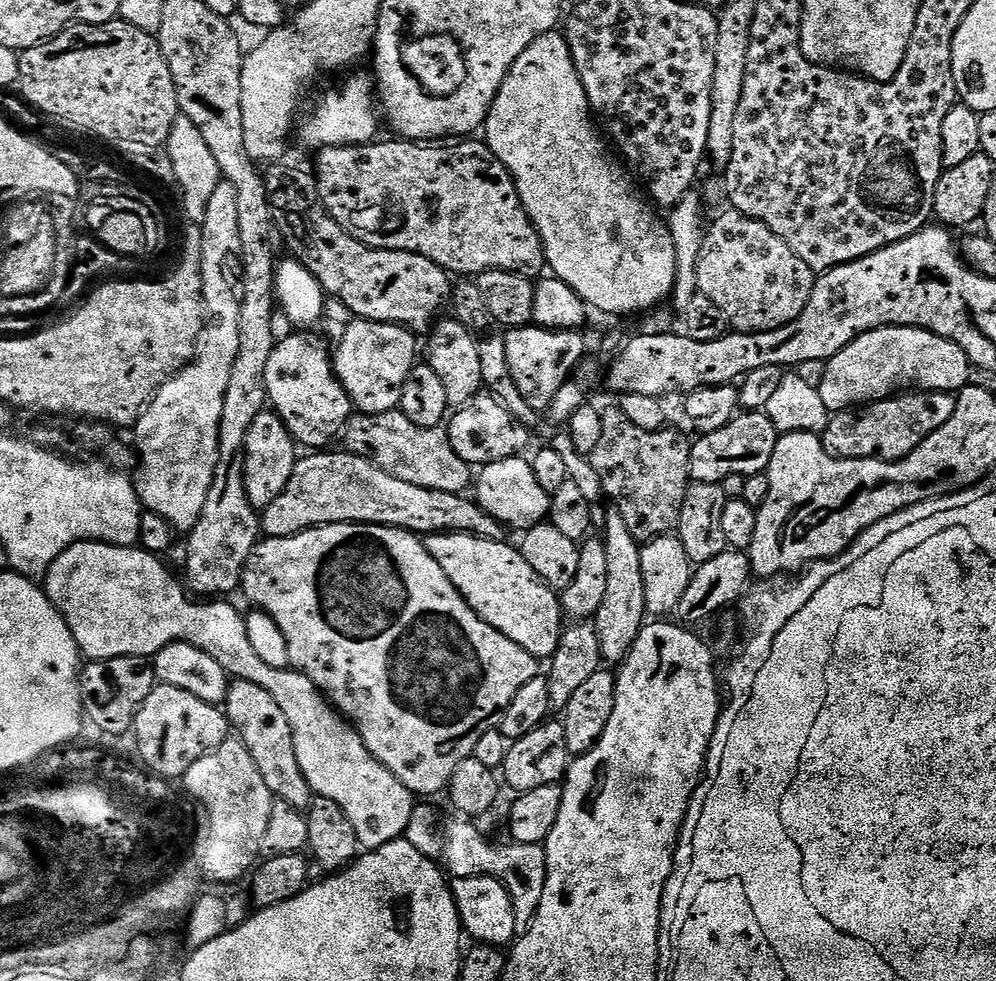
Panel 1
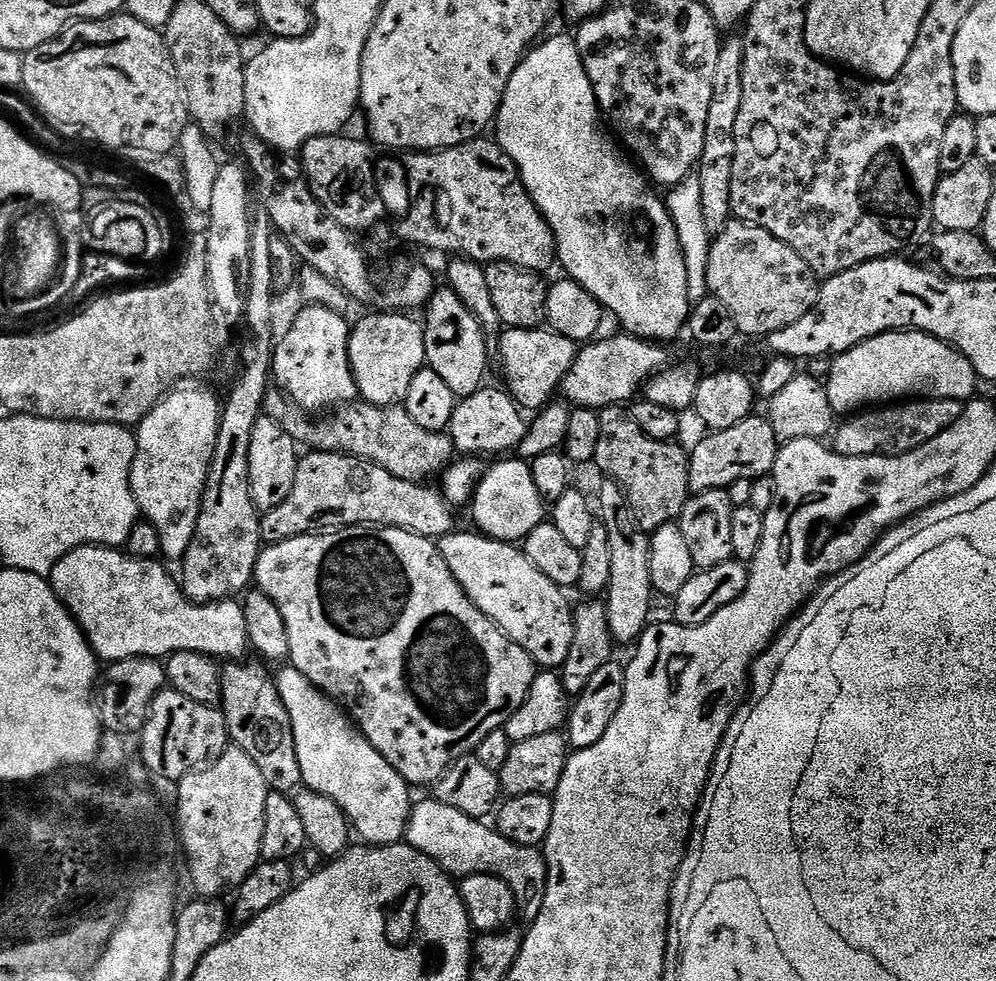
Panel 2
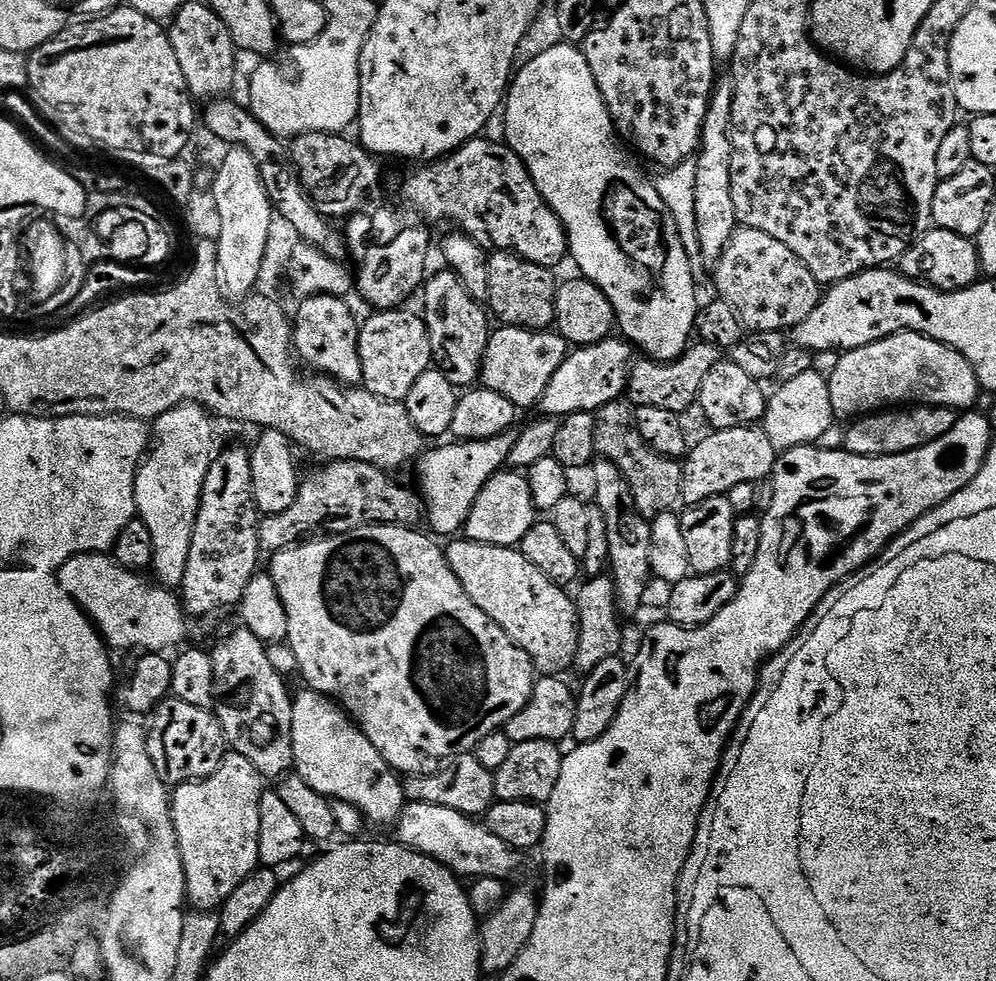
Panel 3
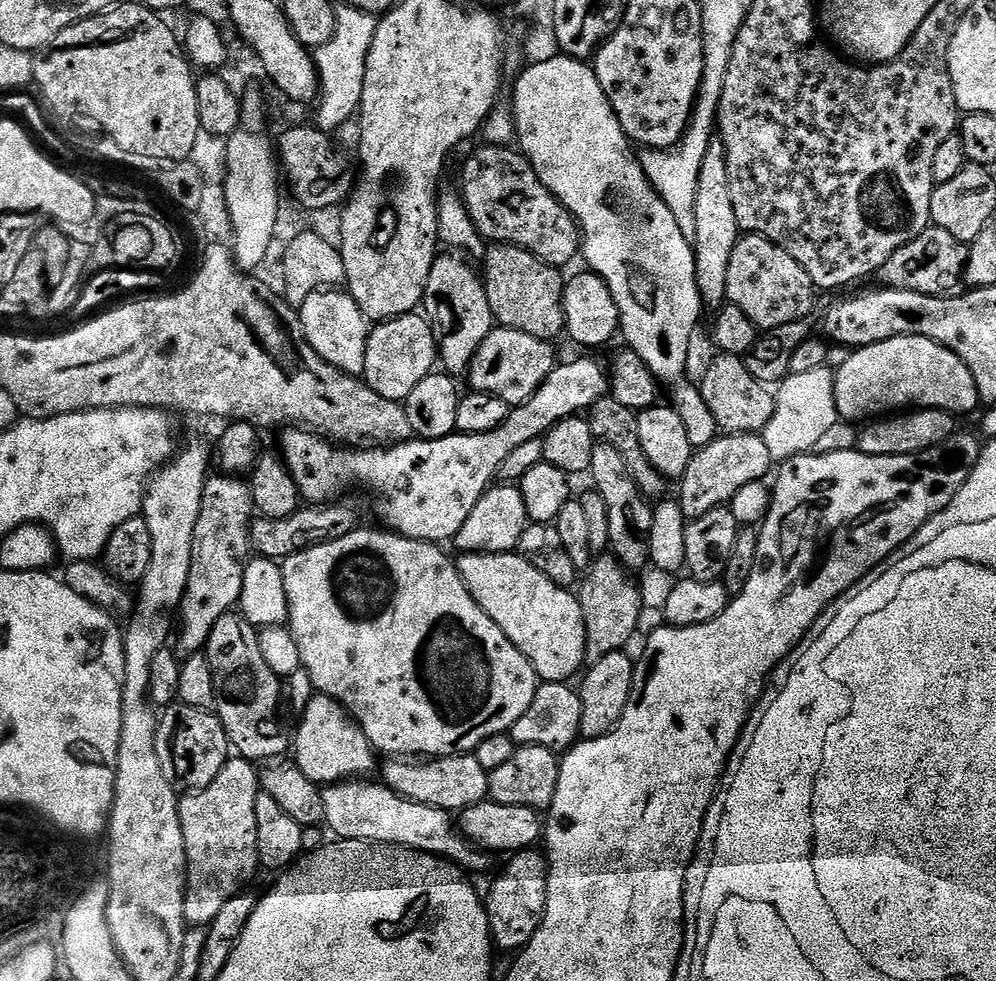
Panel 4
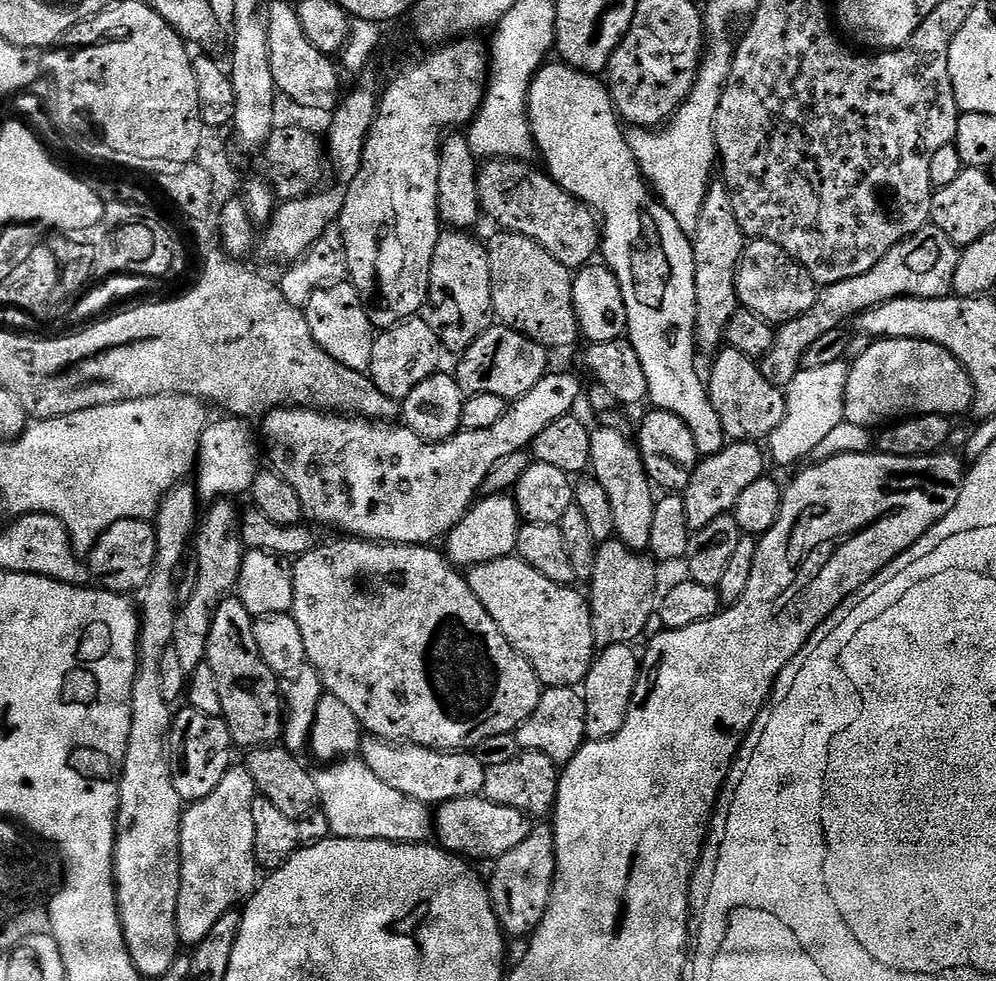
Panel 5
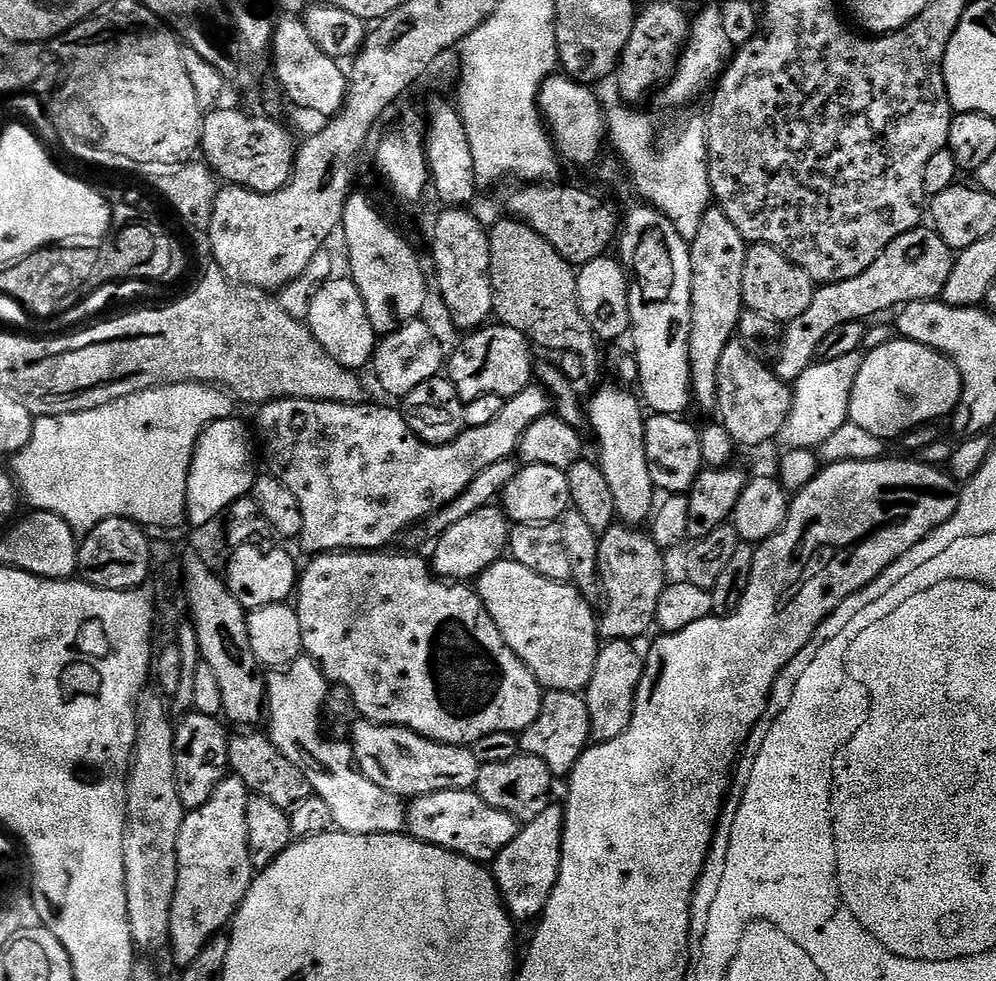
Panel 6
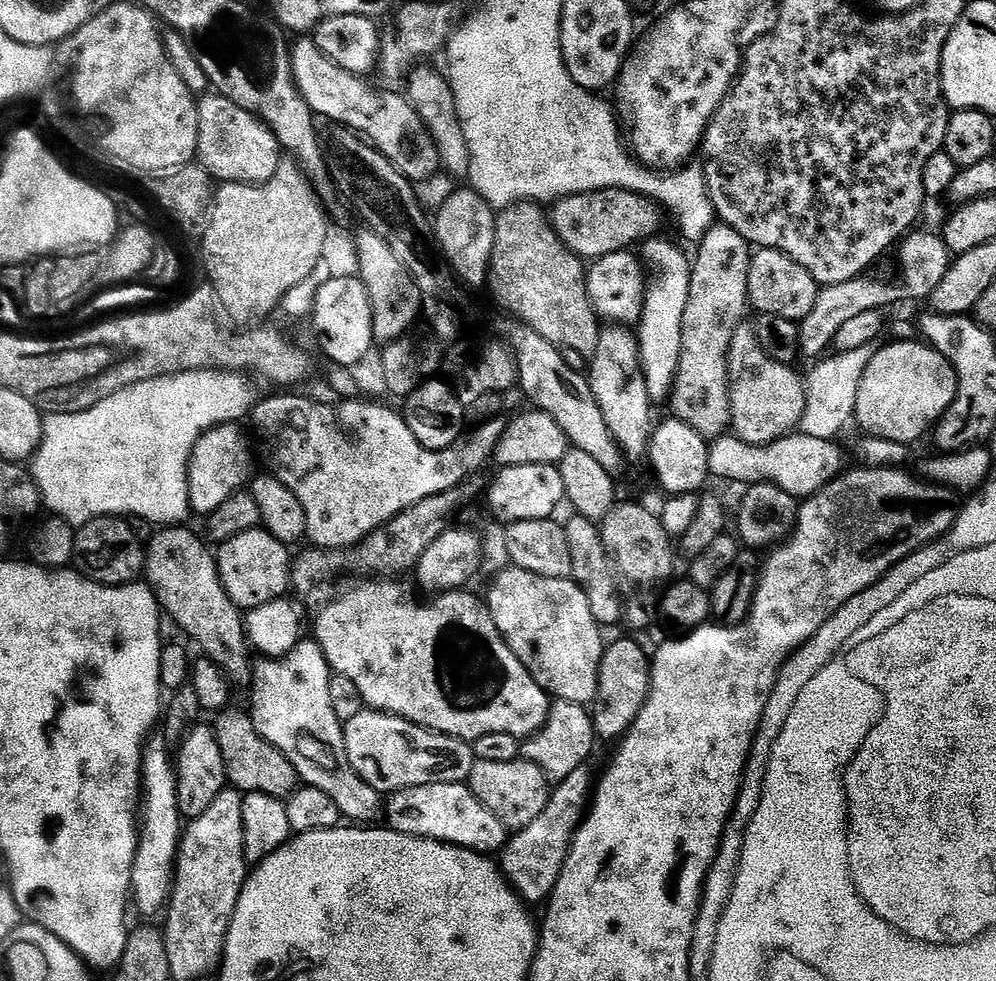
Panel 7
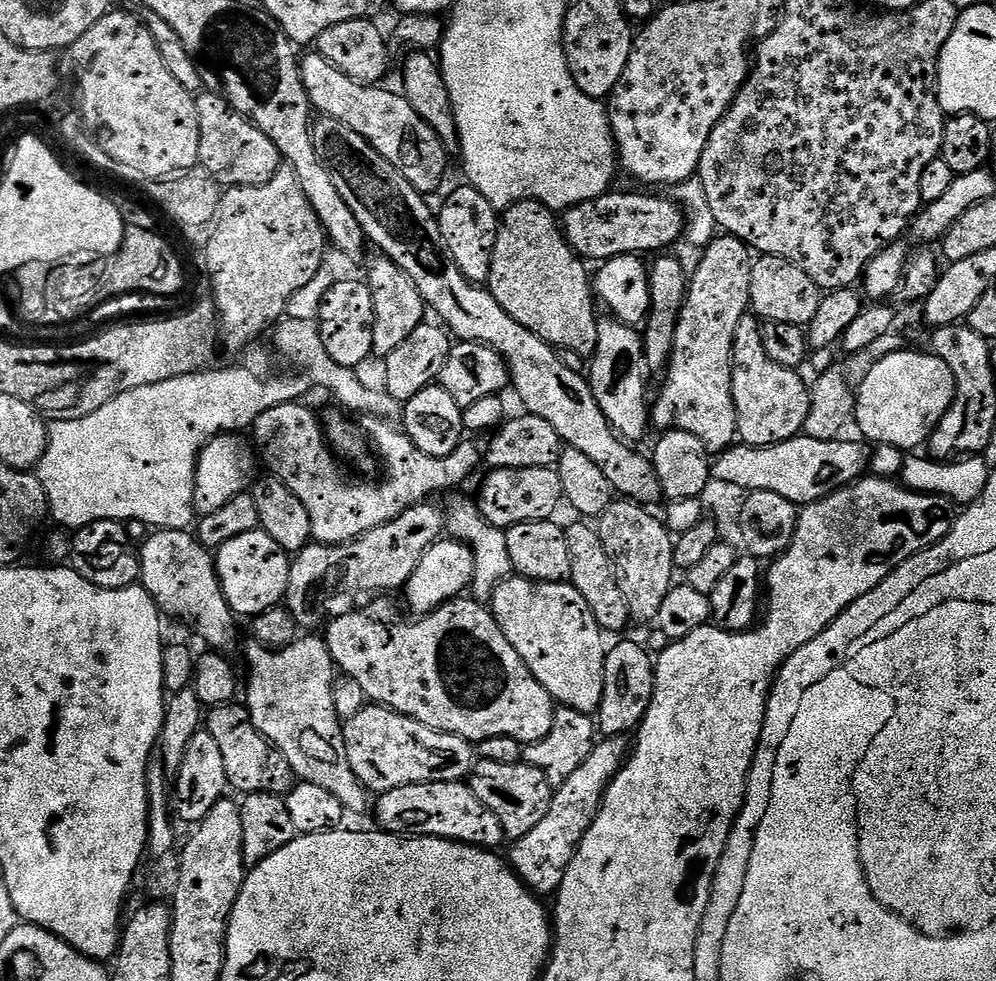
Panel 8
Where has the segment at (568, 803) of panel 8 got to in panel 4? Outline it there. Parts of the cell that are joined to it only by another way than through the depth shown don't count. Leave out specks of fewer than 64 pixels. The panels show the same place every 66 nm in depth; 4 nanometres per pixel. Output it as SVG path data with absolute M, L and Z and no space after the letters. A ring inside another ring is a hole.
M525 850L515 853L511 857L512 860L500 872L500 877L492 884L488 896L486 892L486 907L488 909L488 921L490 922L490 930L492 938L497 949L513 948L519 950L526 947L530 942L530 938L534 938L534 934L542 926L542 918L546 910L546 898L548 897L548 861L545 853L540 850Z

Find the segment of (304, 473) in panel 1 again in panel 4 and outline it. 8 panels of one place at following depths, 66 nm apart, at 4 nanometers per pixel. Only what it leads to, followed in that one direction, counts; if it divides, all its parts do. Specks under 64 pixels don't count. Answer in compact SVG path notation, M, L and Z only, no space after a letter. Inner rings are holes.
M329 502L304 506L292 516L278 518L277 520L253 519L249 530L251 551L257 557L265 560L282 562L287 556L292 556L296 552L313 548L319 544L325 544L331 540L337 540L346 534L355 532L358 527L356 512L350 505L344 503Z

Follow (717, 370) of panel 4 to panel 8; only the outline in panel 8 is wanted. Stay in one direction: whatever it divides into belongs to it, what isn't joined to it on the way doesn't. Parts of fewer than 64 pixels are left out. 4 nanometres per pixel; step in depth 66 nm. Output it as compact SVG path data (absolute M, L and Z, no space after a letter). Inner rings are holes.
M744 315L738 322L738 330L734 330L734 346L732 347L732 397L736 411L736 435L739 443L749 444L751 448L774 446L778 442L792 440L805 431L804 423L810 412L811 391L809 385L804 385L801 373L794 368L778 366L770 354L766 354L766 346L762 344L760 333L762 324L751 315Z

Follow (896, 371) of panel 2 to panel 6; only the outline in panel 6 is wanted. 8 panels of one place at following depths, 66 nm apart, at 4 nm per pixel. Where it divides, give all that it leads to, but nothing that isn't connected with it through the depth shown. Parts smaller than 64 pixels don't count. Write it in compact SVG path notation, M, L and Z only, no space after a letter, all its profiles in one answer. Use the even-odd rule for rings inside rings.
M895 338L889 344L880 344L872 353L865 355L861 362L861 369L858 370L858 376L854 381L853 392L850 394L849 402L849 414L848 419L854 426L860 426L863 430L866 430L869 434L874 434L878 439L882 439L885 442L892 442L892 439L903 437L904 433L911 432L913 428L920 428L924 424L932 424L943 418L951 417L952 411L958 406L958 402L962 398L962 392L964 390L964 383L962 378L958 374L958 370L954 366L952 360L947 360L940 352L935 352L930 346L925 344L919 344L913 340L905 340L903 338Z

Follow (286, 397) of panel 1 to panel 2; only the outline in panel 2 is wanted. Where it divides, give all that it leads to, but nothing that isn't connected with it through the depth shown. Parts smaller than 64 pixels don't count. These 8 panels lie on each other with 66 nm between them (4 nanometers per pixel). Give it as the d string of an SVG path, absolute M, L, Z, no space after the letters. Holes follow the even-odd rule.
M308 304L302 307L300 313L292 320L292 325L284 332L284 337L277 339L274 344L272 354L272 380L275 387L299 411L305 414L320 414L323 408L336 410L341 406L353 403L357 399L358 393L354 374L350 366L350 338L352 330L350 320L347 315L336 313L326 305Z

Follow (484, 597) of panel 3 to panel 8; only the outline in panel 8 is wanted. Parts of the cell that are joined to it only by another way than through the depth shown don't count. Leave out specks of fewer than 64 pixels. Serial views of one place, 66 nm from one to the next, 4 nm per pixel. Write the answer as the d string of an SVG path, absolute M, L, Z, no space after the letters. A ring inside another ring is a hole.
M512 574L501 581L490 597L490 611L498 622L506 642L518 650L518 658L538 678L538 682L549 692L557 705L573 708L579 712L595 714L602 702L604 685L604 654L606 651L605 633L594 618L586 598L578 594L571 582L551 584L541 580L527 580L522 575Z

